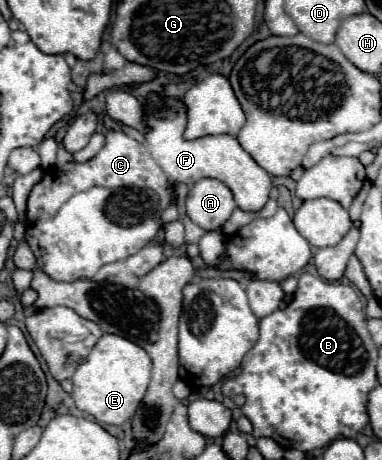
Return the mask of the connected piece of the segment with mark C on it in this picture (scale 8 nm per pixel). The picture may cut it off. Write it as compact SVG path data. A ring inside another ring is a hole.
M109 130L99 154L83 164L69 162L45 170L43 180L33 186L27 202L25 242L37 258L37 266L57 282L75 282L91 278L101 266L125 260L147 246L161 230L161 210L177 202L169 178L147 154L147 148L121 130Z

